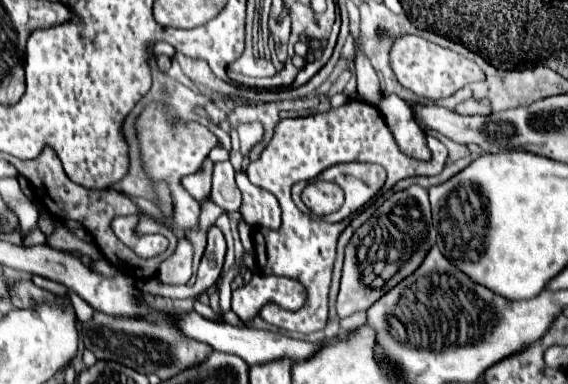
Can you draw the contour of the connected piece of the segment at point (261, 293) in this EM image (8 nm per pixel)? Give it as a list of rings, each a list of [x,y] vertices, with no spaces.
[[[253,274],[253,282],[245,284],[243,288],[237,288],[233,292],[231,308],[233,312],[243,320],[249,322],[255,318],[263,304],[269,300],[277,302],[287,310],[295,311],[305,302],[305,290],[285,276],[265,276],[265,274]]]

